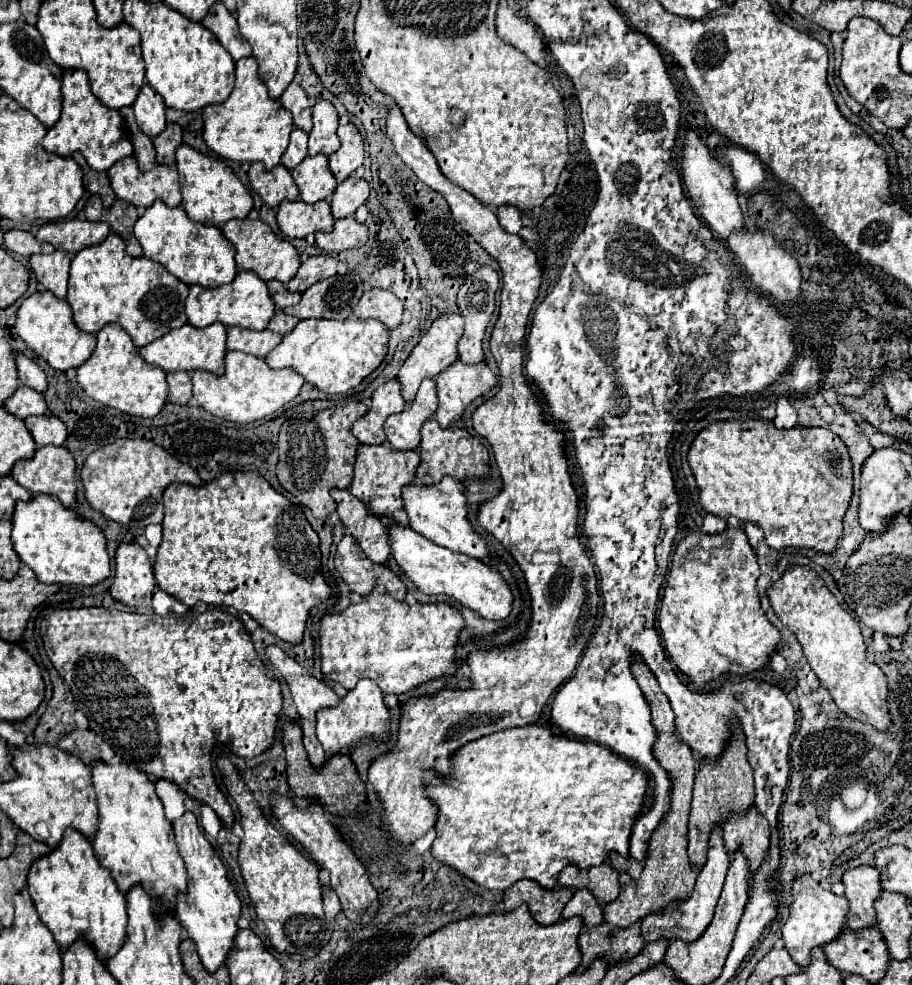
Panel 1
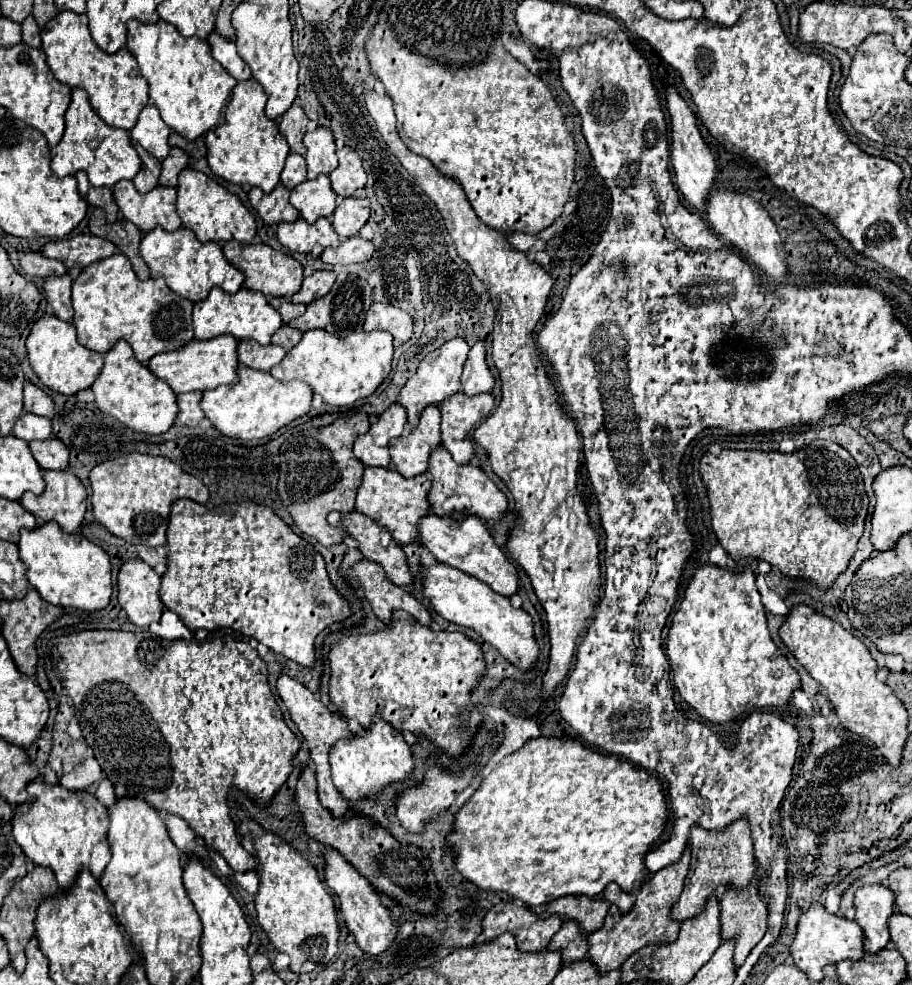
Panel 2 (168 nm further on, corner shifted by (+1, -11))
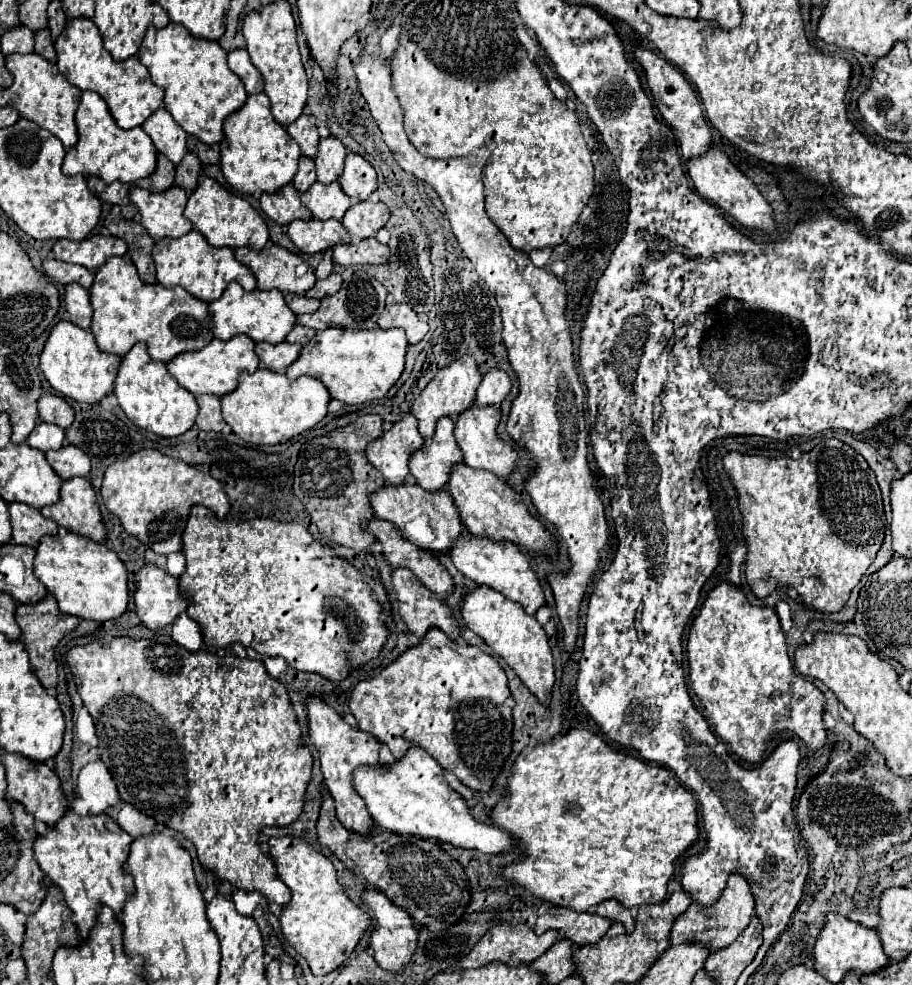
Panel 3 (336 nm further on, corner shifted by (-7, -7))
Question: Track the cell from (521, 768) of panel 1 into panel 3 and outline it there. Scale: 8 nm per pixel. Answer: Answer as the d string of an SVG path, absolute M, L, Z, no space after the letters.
M572 729L568 735L562 735L558 739L552 739L550 743L540 743L536 747L526 747L512 769L512 777L508 781L508 799L498 803L492 811L492 821L520 839L520 843L526 849L526 855L522 861L508 865L504 871L500 871L506 879L516 881L536 897L558 905L558 907L568 907L574 911L586 911L606 899L618 899L626 909L640 907L644 903L662 903L666 899L666 885L674 877L674 865L676 861L698 841L698 811L696 811L696 799L690 791L686 791L674 773L666 767L660 767L656 763L646 763L642 759L636 759L632 755L626 755L622 751L612 749L608 743L604 743L596 733L590 733L586 729Z

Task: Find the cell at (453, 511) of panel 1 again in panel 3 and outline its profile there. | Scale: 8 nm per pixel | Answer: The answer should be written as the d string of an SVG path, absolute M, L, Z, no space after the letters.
M466 535L464 539L458 539L454 543L454 547L450 551L450 559L454 561L456 569L464 577L474 581L476 585L486 585L486 587L502 593L510 601L518 601L528 615L534 615L542 605L546 605L544 591L540 587L538 577L530 569L528 557L522 555L514 543L508 543L508 541L494 543L490 539Z

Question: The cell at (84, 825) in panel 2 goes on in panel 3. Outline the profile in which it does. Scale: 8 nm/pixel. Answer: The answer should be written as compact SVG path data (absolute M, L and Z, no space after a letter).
M68 811L46 835L36 839L36 861L50 881L62 889L62 895L74 913L72 921L82 939L88 939L88 933L104 905L108 905L116 915L122 913L122 903L126 903L126 895L134 889L134 879L122 871L130 853L130 843L132 837L108 815L78 817L74 811Z

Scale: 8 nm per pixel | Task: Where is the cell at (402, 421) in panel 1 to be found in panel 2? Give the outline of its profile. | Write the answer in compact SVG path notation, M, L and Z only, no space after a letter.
M438 405L422 411L418 427L410 435L390 441L390 457L394 469L404 477L414 477L426 471L430 451L440 445L440 409Z

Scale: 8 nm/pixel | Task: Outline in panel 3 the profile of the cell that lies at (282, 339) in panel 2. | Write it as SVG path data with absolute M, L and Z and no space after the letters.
M296 325L292 331L290 331L290 335L286 337L286 341L290 341L290 343L300 343L300 345L306 345L312 337L316 335L316 331L314 329L310 329L310 327L304 327L304 325Z

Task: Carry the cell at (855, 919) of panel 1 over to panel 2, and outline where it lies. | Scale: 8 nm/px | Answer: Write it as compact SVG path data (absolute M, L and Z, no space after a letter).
M882 883L862 885L856 891L856 895L854 895L854 907L856 907L856 923L864 931L864 949L868 953L878 953L890 941L890 933L888 933L886 921L894 913L894 893L886 885L882 885Z

